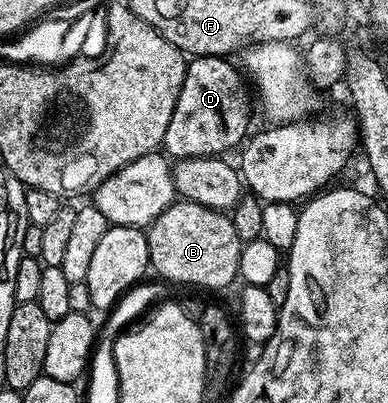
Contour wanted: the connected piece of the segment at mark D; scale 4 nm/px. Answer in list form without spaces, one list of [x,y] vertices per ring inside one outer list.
[[[198,55],[188,60],[183,89],[179,89],[179,101],[175,101],[175,113],[171,113],[171,125],[167,125],[163,144],[166,156],[174,160],[204,155],[221,157],[229,153],[225,151],[240,148],[246,142],[250,134],[246,80],[229,62],[220,55]]]

